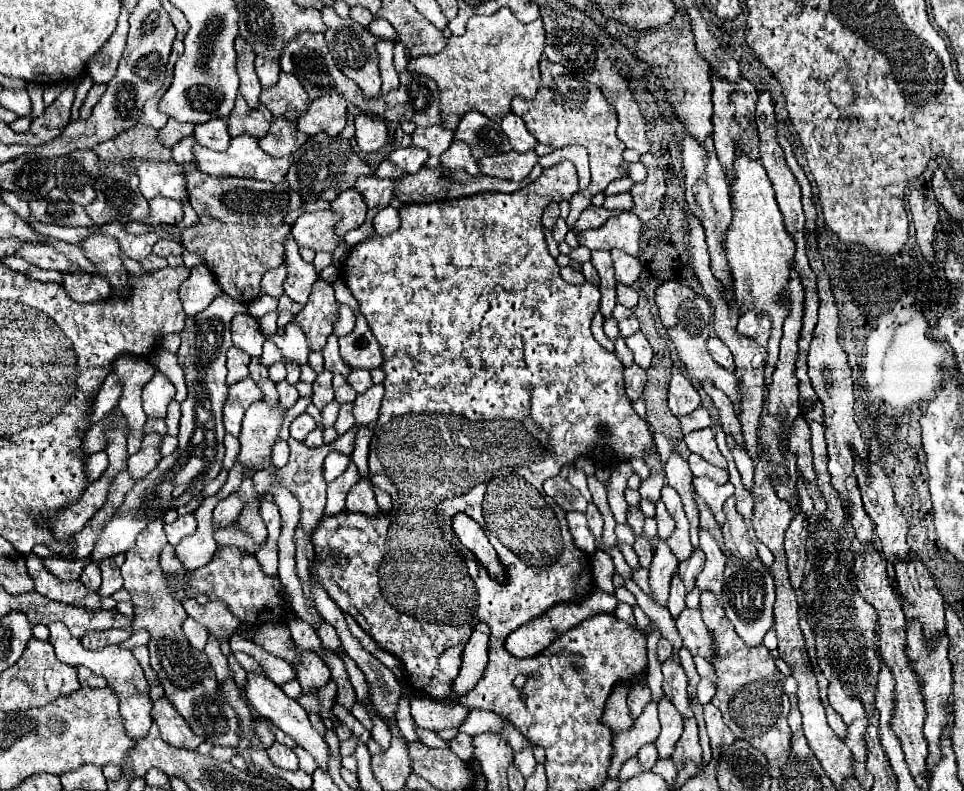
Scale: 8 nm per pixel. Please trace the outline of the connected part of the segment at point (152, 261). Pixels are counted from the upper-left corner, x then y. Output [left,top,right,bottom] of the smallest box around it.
[140,253,168,271]

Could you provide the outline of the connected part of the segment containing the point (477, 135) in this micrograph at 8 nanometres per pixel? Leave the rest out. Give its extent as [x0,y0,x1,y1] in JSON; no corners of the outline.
[454,111,512,159]

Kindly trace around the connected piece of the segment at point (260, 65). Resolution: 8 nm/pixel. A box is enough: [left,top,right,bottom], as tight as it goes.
[256,57,280,87]

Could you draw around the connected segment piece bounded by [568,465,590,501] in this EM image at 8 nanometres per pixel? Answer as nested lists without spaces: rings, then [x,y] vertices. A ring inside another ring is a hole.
[[[570,467],[570,471],[568,471],[568,481],[590,501],[590,491],[588,491],[588,487],[586,487],[586,473],[582,471],[582,469],[578,469],[578,467]]]

